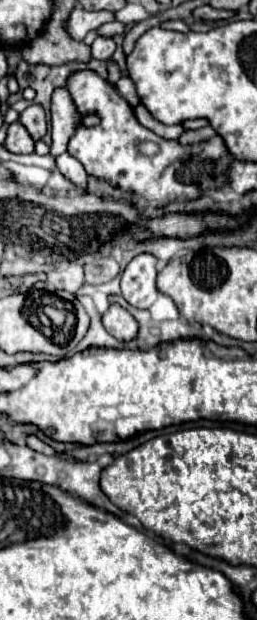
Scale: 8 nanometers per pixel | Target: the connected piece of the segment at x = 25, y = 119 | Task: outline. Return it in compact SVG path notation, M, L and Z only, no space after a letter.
M31 104L19 118L19 122L29 130L33 140L41 140L47 134L47 112L39 104Z

